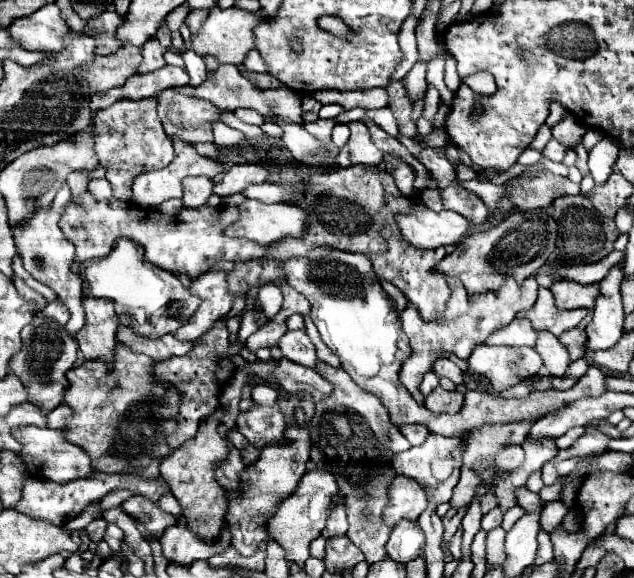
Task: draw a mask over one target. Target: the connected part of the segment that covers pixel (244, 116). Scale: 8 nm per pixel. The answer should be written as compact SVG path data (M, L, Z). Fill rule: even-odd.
M244 108L244 110L236 110L234 112L242 122L246 122L246 124L256 124L256 126L260 126L262 122L264 122L264 118L256 112L256 110L248 110L248 108Z

